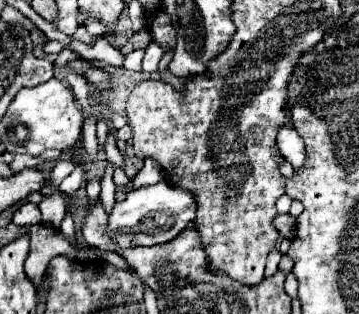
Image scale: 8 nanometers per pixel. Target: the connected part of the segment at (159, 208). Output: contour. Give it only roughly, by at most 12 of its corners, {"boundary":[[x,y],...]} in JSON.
{"boundary":[[159,184],[127,192],[107,228],[119,246],[155,246],[197,218],[195,194]]}

